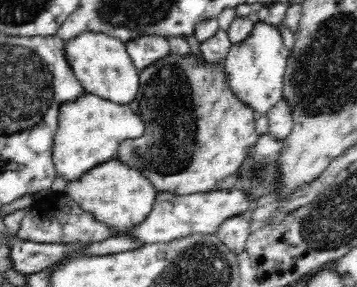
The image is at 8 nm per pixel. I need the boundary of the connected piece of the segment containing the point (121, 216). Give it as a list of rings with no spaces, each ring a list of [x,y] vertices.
[[[110,159],[107,163],[95,166],[86,175],[68,183],[64,192],[79,208],[90,214],[117,235],[126,235],[138,228],[152,212],[157,191],[150,181],[138,171],[124,165],[120,159]]]

